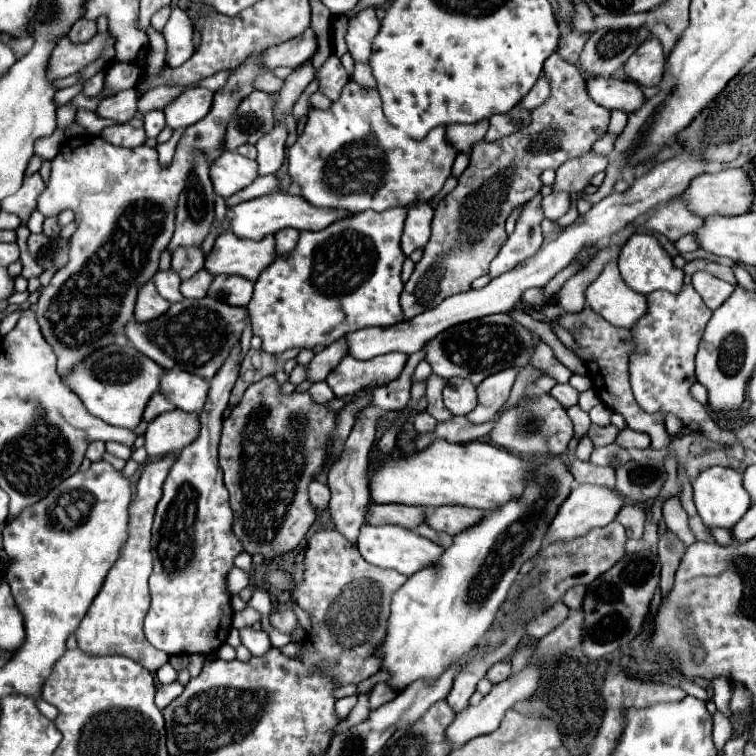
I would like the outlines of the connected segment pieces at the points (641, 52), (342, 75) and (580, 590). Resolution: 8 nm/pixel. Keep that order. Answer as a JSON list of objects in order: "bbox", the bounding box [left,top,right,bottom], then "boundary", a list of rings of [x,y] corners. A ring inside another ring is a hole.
[{"bbox":[624,37,666,87],"boundary":[[[648,37],[626,61],[624,71],[638,85],[652,87],[662,81],[664,67],[666,67],[666,55],[662,43],[656,37]]]},{"bbox":[316,55,350,101],"boundary":[[[330,55],[326,63],[318,69],[316,81],[320,85],[320,93],[324,93],[328,99],[334,101],[340,97],[340,91],[350,81],[350,77],[346,75],[346,69],[342,67],[340,59],[336,55]]]},{"bbox":[562,585,586,609],"boundary":[[[578,585],[578,587],[570,587],[570,591],[566,591],[566,595],[562,597],[562,603],[568,605],[570,609],[580,609],[582,607],[582,599],[584,599],[586,587]]]}]

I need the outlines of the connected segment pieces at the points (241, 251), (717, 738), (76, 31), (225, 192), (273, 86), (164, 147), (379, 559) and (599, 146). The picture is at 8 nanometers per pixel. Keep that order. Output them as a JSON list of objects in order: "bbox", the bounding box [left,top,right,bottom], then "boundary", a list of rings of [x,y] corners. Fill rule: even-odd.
[{"bbox":[204,231,274,281],"boundary":[[[232,231],[218,235],[212,251],[206,255],[204,269],[216,275],[240,275],[256,281],[260,273],[274,261],[274,235],[266,235],[260,241],[238,239]]]},{"bbox":[714,713,732,753],"boundary":[[[716,713],[716,715],[714,715],[714,745],[716,745],[716,749],[718,749],[720,753],[722,753],[724,743],[726,743],[730,737],[732,737],[732,723],[730,723],[724,715]]]},{"bbox":[68,19,96,43],"boundary":[[[78,19],[68,31],[68,39],[72,43],[86,43],[86,39],[92,39],[94,35],[96,35],[96,21],[88,19]]]},{"bbox":[210,151,258,197],"boundary":[[[224,151],[210,165],[210,179],[220,197],[230,197],[258,177],[258,163],[236,151]]]},{"bbox":[254,71,284,93],"boundary":[[[270,71],[258,75],[258,79],[254,79],[254,89],[260,89],[260,91],[266,91],[266,93],[276,93],[280,91],[284,81],[280,81],[278,77],[274,77]]]},{"bbox":[156,131,182,165],"boundary":[[[174,131],[174,135],[172,135],[166,143],[162,143],[162,145],[156,147],[156,151],[160,153],[160,165],[170,165],[170,161],[172,161],[172,157],[174,157],[174,151],[176,151],[176,145],[178,145],[180,137],[182,137],[182,133]]]},{"bbox":[358,525,442,577],"boundary":[[[364,525],[358,537],[358,551],[360,555],[382,569],[394,569],[406,577],[418,573],[424,567],[432,567],[438,565],[438,559],[442,555],[442,547],[438,547],[436,543],[432,543],[426,537],[420,537],[416,531],[404,529],[404,527],[390,527],[390,525],[382,525],[382,527],[374,527],[374,525]]]},{"bbox":[594,133,614,155],"boundary":[[[608,133],[602,137],[602,139],[598,139],[598,143],[594,143],[594,151],[600,151],[600,155],[608,155],[612,149],[614,149],[614,137],[610,137]]]}]

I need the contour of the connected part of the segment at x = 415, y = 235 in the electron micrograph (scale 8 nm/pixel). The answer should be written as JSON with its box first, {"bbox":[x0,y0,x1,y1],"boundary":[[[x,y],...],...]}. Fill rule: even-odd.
{"bbox":[400,203,434,257],"boundary":[[[416,203],[416,205],[408,207],[404,233],[400,239],[400,247],[406,257],[410,257],[412,251],[416,251],[416,249],[426,247],[426,243],[430,239],[432,215],[434,215],[434,209],[428,203]]]}

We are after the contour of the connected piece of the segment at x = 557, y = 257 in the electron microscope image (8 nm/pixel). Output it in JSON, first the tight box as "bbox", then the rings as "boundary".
{"bbox":[344,153,706,359],"boundary":[[[682,153],[682,155],[678,155],[670,161],[654,165],[648,173],[636,177],[628,191],[610,193],[600,203],[592,205],[592,209],[588,213],[580,215],[572,225],[560,227],[558,231],[546,235],[542,247],[538,249],[538,253],[534,257],[516,265],[512,271],[492,279],[486,287],[470,289],[470,291],[452,295],[452,297],[444,299],[438,307],[434,307],[430,311],[424,311],[416,319],[402,321],[402,323],[392,325],[392,327],[364,327],[364,329],[352,331],[350,335],[344,337],[346,347],[348,347],[346,353],[352,355],[354,359],[372,359],[372,357],[386,355],[386,353],[392,353],[392,351],[402,351],[406,355],[412,355],[412,353],[420,351],[420,347],[428,339],[434,339],[434,335],[446,331],[448,327],[454,327],[454,325],[464,323],[464,321],[480,319],[480,317],[486,317],[486,315],[492,315],[492,313],[508,313],[510,309],[516,307],[516,303],[520,301],[520,297],[526,289],[544,287],[558,271],[562,271],[566,265],[570,265],[580,255],[580,251],[584,251],[586,247],[592,247],[600,241],[608,241],[622,227],[638,221],[642,215],[656,209],[660,203],[666,203],[668,199],[674,199],[676,195],[680,195],[688,187],[688,183],[696,175],[702,175],[704,171],[706,171],[706,161],[702,161],[698,157],[692,157],[688,153]]]}

